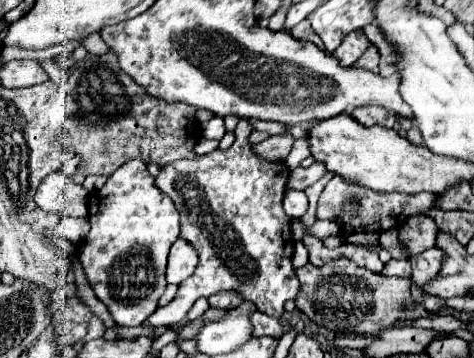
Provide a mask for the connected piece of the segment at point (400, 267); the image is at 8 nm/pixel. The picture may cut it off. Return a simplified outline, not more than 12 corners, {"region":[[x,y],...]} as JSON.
{"region":[[391,259],[382,274],[410,278],[408,259]]}

